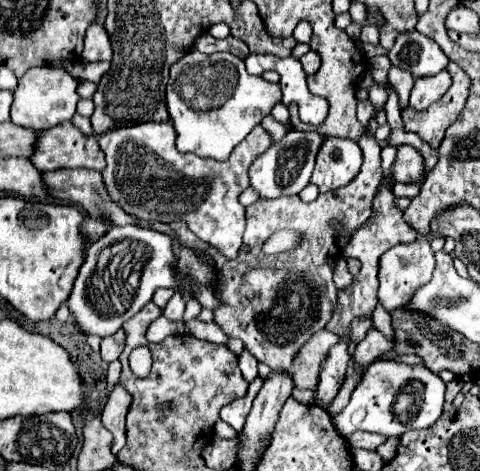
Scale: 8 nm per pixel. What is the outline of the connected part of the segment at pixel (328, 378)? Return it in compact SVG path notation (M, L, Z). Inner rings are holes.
M340 338L338 344L334 344L330 348L328 360L320 372L320 380L318 380L318 388L316 394L322 402L332 402L342 386L346 368L348 368L348 360L350 360L350 352L348 352L348 342L346 338Z

